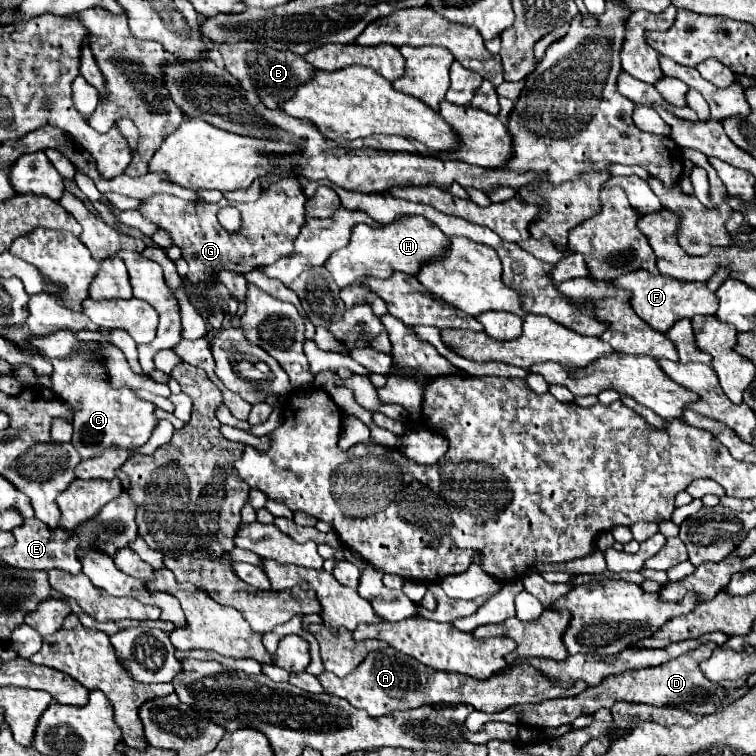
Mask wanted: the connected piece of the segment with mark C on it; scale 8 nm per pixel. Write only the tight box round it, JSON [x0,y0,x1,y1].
[50,350,158,460]

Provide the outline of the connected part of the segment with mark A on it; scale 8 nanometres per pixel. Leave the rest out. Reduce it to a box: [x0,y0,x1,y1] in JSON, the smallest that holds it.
[318,652,566,718]

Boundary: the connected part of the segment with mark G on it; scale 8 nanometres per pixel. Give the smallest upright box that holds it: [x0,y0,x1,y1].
[138,176,306,292]

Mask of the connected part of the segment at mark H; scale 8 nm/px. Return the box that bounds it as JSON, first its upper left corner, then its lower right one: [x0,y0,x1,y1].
[326,216,450,288]

